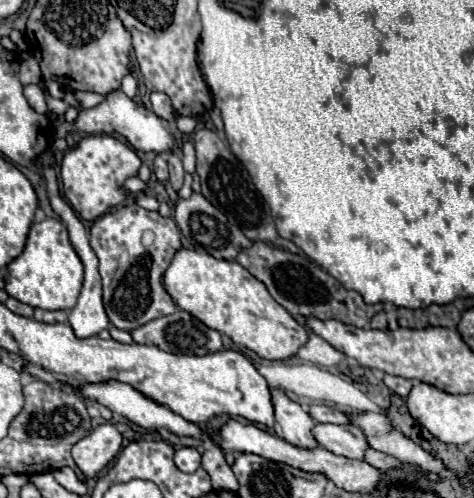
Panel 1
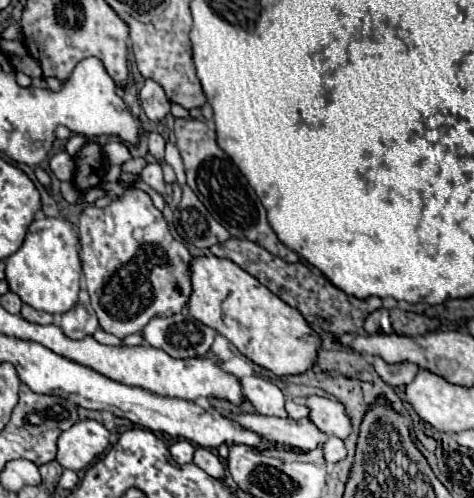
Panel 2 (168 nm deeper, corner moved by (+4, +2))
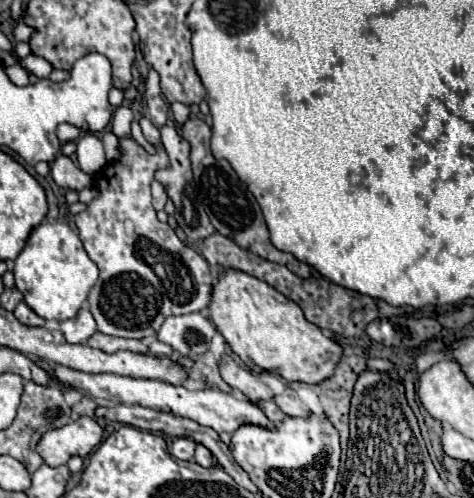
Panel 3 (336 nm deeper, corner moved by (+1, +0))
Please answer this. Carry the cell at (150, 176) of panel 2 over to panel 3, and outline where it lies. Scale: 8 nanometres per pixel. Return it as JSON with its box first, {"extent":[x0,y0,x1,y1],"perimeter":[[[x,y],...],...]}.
{"extent":[151,182,167,212],"perimeter":[[[153,182],[151,188],[153,188],[153,208],[159,212],[159,210],[163,210],[163,206],[167,202],[167,194],[159,182]]]}

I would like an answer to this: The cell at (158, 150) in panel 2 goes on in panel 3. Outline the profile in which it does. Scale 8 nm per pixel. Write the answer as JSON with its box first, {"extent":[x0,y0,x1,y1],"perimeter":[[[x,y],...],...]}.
{"extent":[139,118,161,144],"perimeter":[[[141,118],[139,120],[139,124],[141,124],[141,130],[143,130],[143,136],[147,138],[147,142],[151,142],[151,144],[157,144],[159,140],[161,140],[161,136],[159,136],[159,130],[149,122],[149,118]]]}

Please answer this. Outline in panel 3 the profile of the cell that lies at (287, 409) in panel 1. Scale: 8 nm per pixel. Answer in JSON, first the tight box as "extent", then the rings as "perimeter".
{"extent":[219,356,273,400],"perimeter":[[[221,356],[219,358],[219,372],[221,378],[235,390],[239,390],[241,394],[245,394],[251,400],[271,400],[273,392],[267,384],[263,384],[261,380],[257,380],[249,370],[241,368],[239,364],[235,364],[229,356]]]}

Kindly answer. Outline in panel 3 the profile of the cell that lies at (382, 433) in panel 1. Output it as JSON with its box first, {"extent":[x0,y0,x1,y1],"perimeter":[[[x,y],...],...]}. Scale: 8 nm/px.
{"extent":[273,386,309,416],"perimeter":[[[289,386],[285,388],[283,394],[273,396],[273,402],[275,402],[285,414],[289,414],[289,416],[307,416],[307,414],[309,414],[307,410],[303,410],[303,402],[297,398],[295,390],[291,390]]]}

